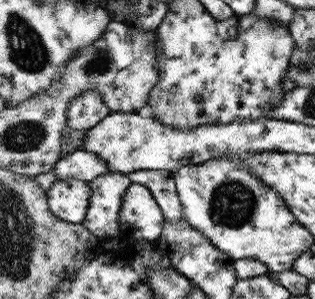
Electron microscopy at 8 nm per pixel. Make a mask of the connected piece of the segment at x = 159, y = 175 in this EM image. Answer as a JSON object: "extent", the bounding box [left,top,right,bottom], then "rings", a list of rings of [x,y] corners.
{"extent":[129,170,184,223],"rings":[[[139,170],[129,176],[132,182],[150,188],[166,221],[181,223],[184,210],[177,195],[173,174],[167,170]]]}

